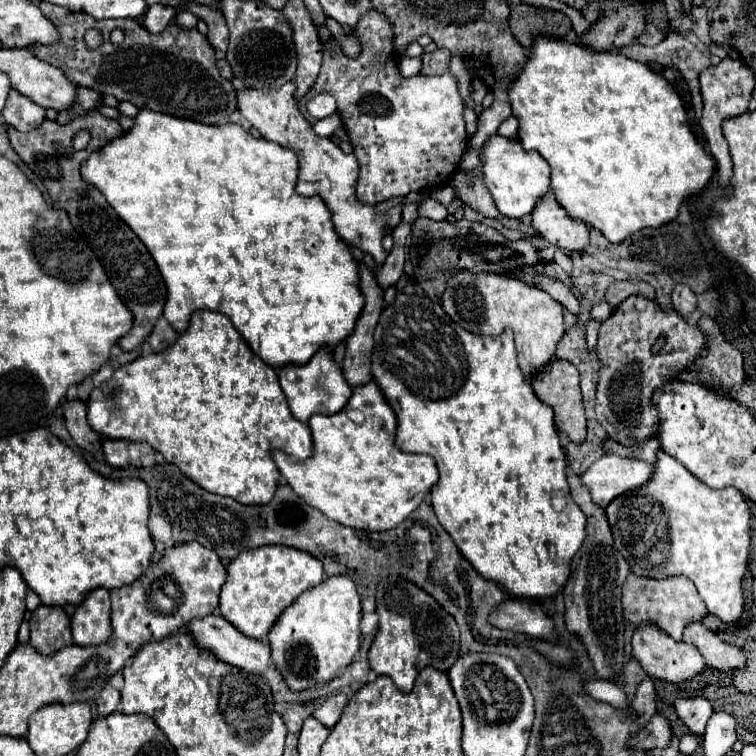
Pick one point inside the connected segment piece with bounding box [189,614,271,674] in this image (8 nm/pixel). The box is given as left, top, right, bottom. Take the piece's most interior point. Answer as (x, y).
(216, 634)

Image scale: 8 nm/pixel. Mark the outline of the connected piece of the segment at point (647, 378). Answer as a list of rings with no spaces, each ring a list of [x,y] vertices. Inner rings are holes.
[[[629,296],[601,324],[599,344],[607,358],[601,358],[595,416],[613,440],[635,446],[655,434],[657,412],[651,408],[651,392],[663,384],[663,378],[675,378],[677,372],[699,354],[703,348],[703,334],[677,312],[665,312],[643,296]],[[661,334],[667,336],[667,342],[659,354],[651,354],[651,346]]]

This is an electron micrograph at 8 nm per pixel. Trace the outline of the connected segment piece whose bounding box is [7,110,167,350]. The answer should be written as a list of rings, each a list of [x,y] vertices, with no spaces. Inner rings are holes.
[[[91,110],[87,114],[79,114],[77,118],[73,118],[65,126],[61,126],[55,120],[45,118],[41,122],[41,126],[33,132],[19,132],[11,126],[7,128],[11,148],[43,180],[43,184],[45,184],[45,188],[53,200],[53,208],[65,210],[69,214],[73,228],[83,236],[83,240],[89,244],[93,254],[99,258],[99,262],[107,270],[105,274],[111,278],[111,284],[115,286],[119,298],[131,310],[133,328],[123,338],[119,338],[117,346],[121,350],[135,350],[149,336],[157,318],[163,312],[165,294],[167,294],[165,284],[157,272],[153,258],[147,254],[147,248],[139,242],[137,234],[117,216],[117,212],[107,204],[107,200],[99,194],[99,190],[95,190],[93,186],[83,182],[81,174],[79,174],[81,162],[87,160],[91,152],[99,150],[103,144],[117,138],[119,134],[123,134],[119,122],[101,116],[97,110]],[[81,128],[87,128],[91,132],[91,144],[87,144],[85,150],[75,152],[71,138]]]

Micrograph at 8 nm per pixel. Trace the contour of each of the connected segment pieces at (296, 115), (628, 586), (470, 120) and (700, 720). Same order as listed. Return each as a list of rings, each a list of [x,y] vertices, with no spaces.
[[[287,82],[279,90],[263,92],[263,90],[251,90],[243,88],[237,90],[237,110],[251,122],[253,128],[261,132],[261,136],[269,142],[275,142],[283,148],[289,148],[297,154],[299,160],[299,180],[297,180],[297,194],[301,196],[319,196],[333,216],[333,226],[337,234],[357,246],[359,250],[373,256],[377,264],[383,264],[387,258],[387,252],[383,252],[381,240],[383,230],[387,226],[395,226],[401,222],[401,206],[391,208],[387,214],[379,216],[373,206],[365,206],[357,202],[355,196],[355,182],[359,174],[359,164],[353,154],[345,154],[335,142],[329,138],[321,138],[311,130],[309,120],[299,112],[295,102],[295,84]]]
[[[629,574],[625,584],[623,584],[623,612],[625,618],[631,624],[639,624],[643,620],[653,620],[661,630],[665,630],[673,640],[681,640],[683,628],[693,622],[693,620],[701,620],[703,614],[707,614],[705,604],[701,602],[693,582],[687,576],[671,576],[671,578],[663,578],[663,580],[655,580],[655,578],[643,578],[637,574]]]
[[[465,104],[463,116],[465,116],[465,124],[467,124],[467,136],[471,138],[475,134],[475,130],[477,130],[477,126],[475,126],[477,124],[477,114],[473,112],[473,108],[469,104]]]
[[[681,698],[675,702],[675,710],[683,724],[697,736],[705,732],[705,724],[713,714],[713,708],[705,698]]]

